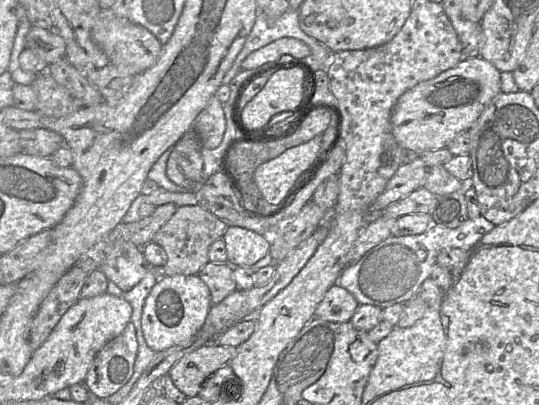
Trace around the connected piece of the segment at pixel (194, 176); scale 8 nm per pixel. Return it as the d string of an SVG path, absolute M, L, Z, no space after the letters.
M191 129L172 147L167 161L166 175L174 184L196 193L202 183L202 144Z

